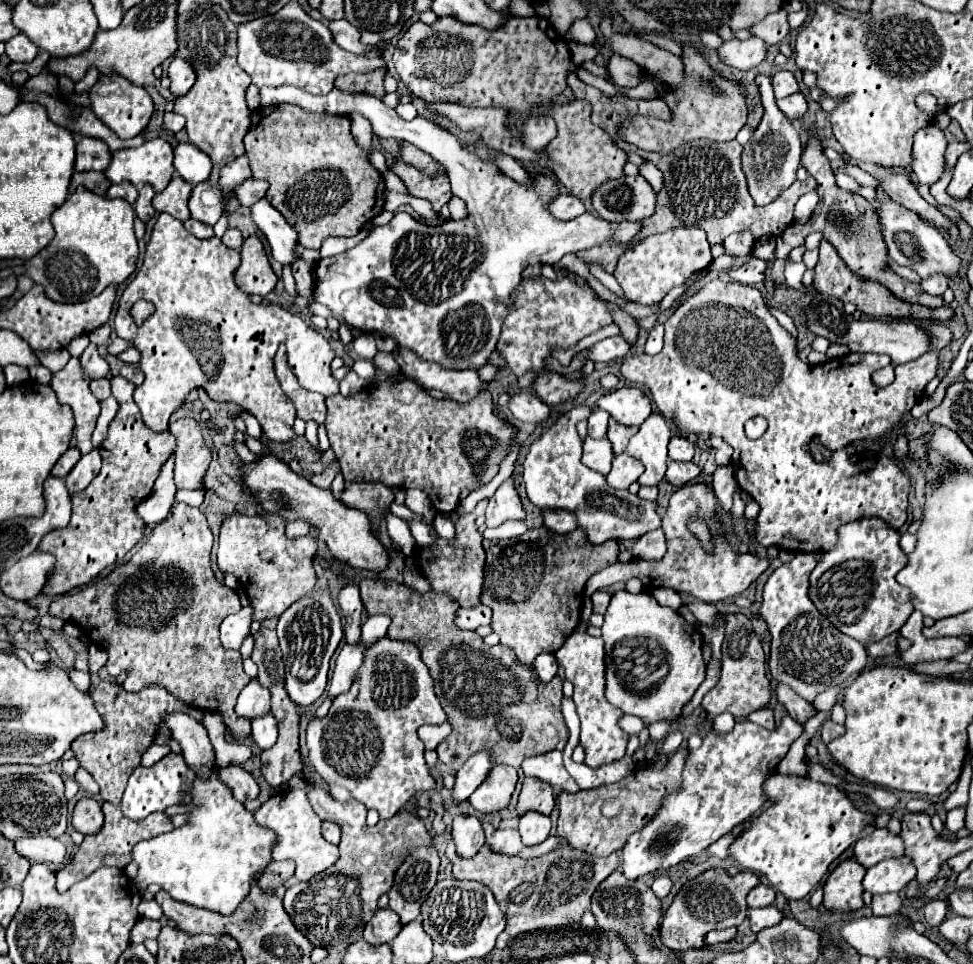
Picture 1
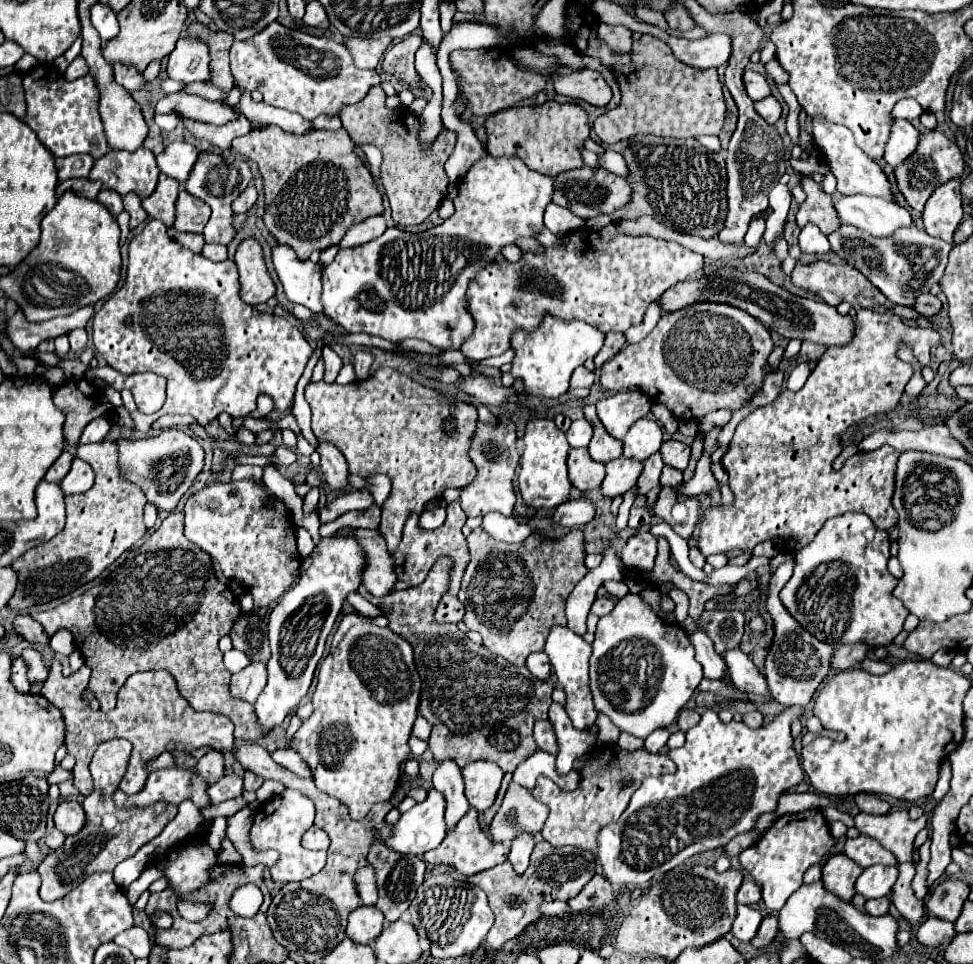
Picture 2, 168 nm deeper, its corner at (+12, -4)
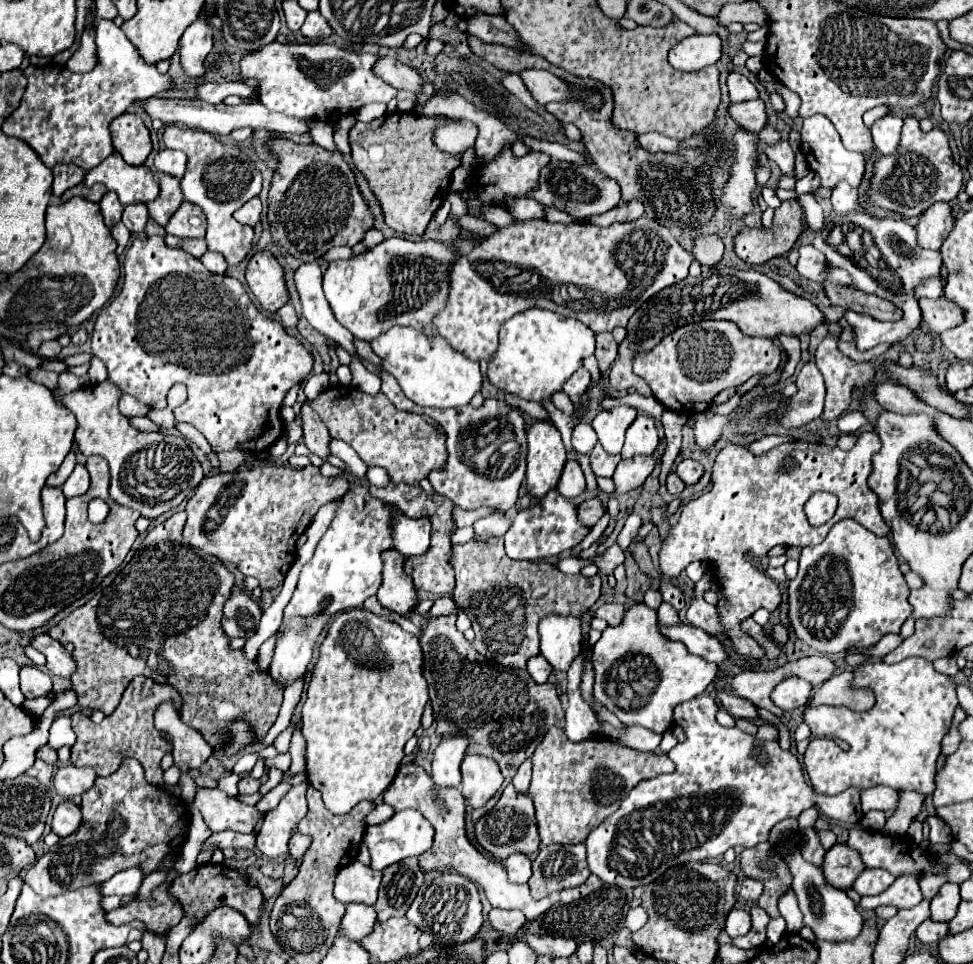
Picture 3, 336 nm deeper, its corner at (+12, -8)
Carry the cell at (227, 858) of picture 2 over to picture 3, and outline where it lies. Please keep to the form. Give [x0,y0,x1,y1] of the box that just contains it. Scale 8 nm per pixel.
[98,869,142,897]

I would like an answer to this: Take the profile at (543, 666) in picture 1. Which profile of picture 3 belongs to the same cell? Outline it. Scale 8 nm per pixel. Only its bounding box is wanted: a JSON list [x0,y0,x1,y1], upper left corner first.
[528,655,552,683]

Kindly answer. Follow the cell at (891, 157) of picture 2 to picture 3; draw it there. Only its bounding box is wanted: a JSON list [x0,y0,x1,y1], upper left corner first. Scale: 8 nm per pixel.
[870,115,902,153]

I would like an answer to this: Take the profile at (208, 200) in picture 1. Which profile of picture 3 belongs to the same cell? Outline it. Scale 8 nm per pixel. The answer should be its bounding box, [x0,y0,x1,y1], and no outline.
[166,201,206,239]

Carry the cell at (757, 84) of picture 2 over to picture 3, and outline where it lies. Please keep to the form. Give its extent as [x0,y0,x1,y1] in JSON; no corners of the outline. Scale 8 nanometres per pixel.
[726,73,758,103]

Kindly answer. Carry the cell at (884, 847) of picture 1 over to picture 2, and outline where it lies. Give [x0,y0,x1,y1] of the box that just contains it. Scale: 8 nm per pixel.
[844,835,894,867]

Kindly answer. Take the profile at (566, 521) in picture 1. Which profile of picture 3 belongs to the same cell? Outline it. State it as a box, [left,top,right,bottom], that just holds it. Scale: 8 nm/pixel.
[580,497,606,527]

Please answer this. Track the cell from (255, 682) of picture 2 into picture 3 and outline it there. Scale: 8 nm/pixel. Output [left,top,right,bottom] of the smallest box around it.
[258,635,276,669]

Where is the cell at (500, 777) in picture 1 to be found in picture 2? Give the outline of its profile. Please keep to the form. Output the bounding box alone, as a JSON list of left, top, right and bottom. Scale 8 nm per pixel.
[462,761,504,813]

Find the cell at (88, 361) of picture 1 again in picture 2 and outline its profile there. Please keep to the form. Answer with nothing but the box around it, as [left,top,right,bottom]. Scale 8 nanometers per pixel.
[68,329,88,351]

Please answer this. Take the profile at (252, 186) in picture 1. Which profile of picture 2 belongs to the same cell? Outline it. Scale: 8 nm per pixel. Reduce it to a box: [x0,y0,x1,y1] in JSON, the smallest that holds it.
[232,185,258,213]

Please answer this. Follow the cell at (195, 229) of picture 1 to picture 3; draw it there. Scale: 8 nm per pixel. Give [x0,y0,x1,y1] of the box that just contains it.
[180,239,206,257]

